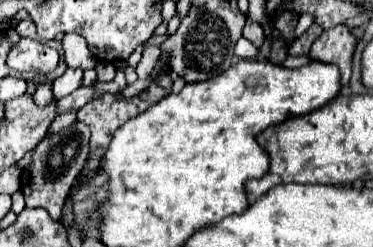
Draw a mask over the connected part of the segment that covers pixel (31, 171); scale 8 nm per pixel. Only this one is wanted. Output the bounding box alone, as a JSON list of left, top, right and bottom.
[22,122,90,222]

